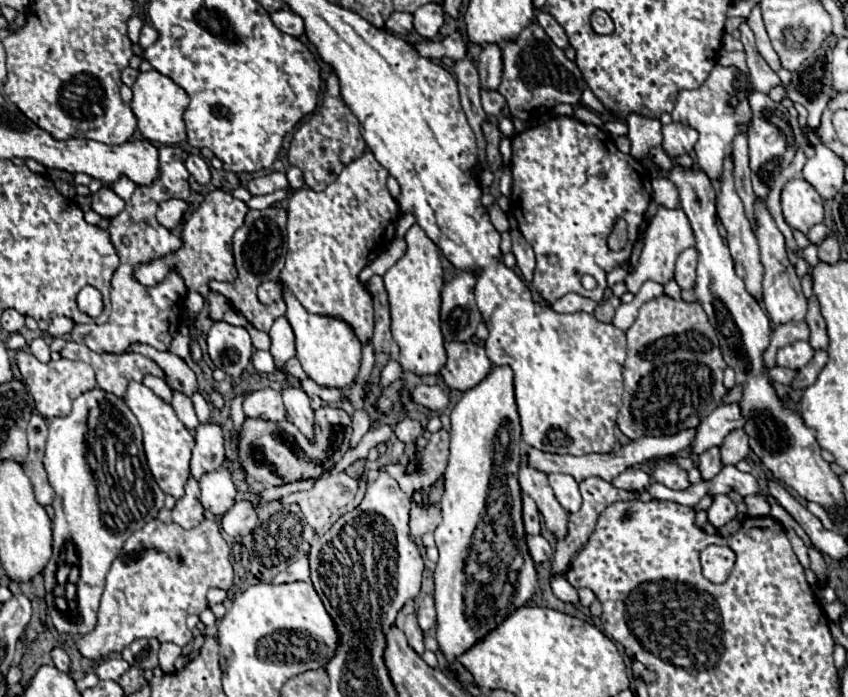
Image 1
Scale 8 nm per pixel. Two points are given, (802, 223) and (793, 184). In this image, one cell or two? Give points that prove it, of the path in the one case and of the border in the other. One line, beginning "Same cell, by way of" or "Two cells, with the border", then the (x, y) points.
Same cell, by way of (795, 204)

